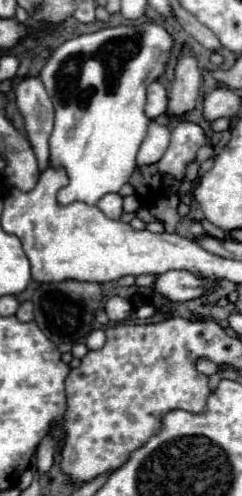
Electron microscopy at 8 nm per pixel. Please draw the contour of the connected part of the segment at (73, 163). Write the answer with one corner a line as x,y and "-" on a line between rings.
138,23
130,27
104,27
90,35
62,43
44,69
40,79
54,103
54,131
50,135
50,167
64,167
68,185
58,191
58,205
82,201
96,205
106,193
118,193
136,169
136,153
146,137
150,119
144,115
146,87
156,81
168,63
172,37
158,23

